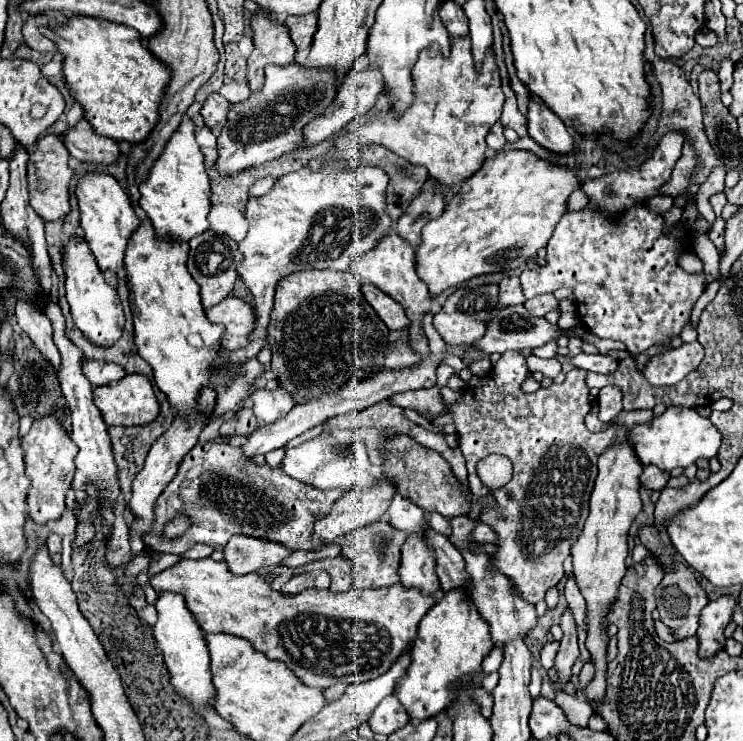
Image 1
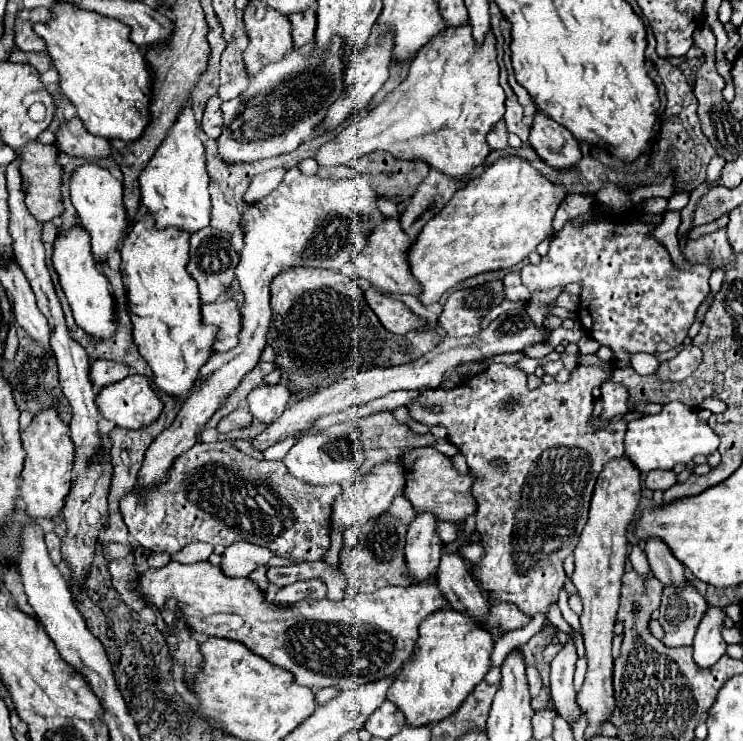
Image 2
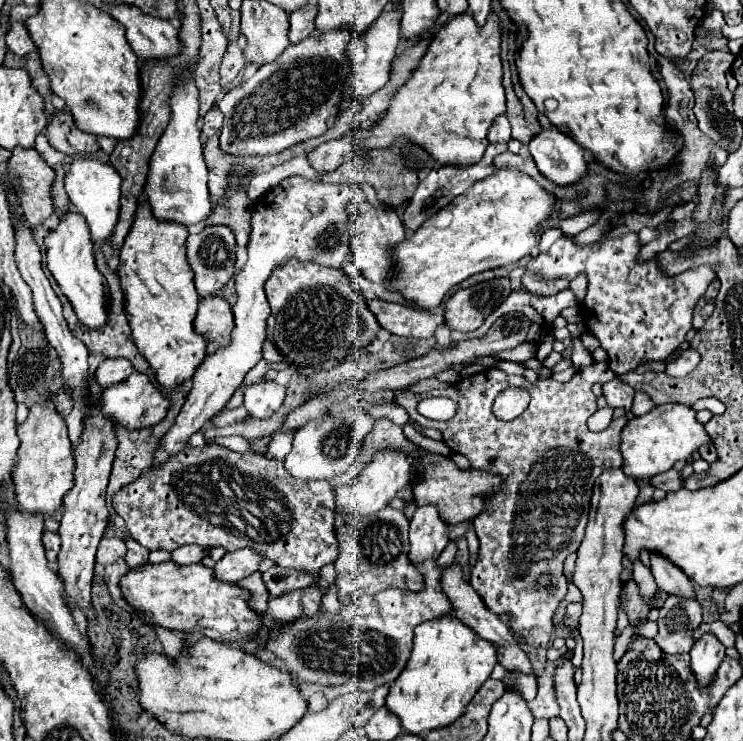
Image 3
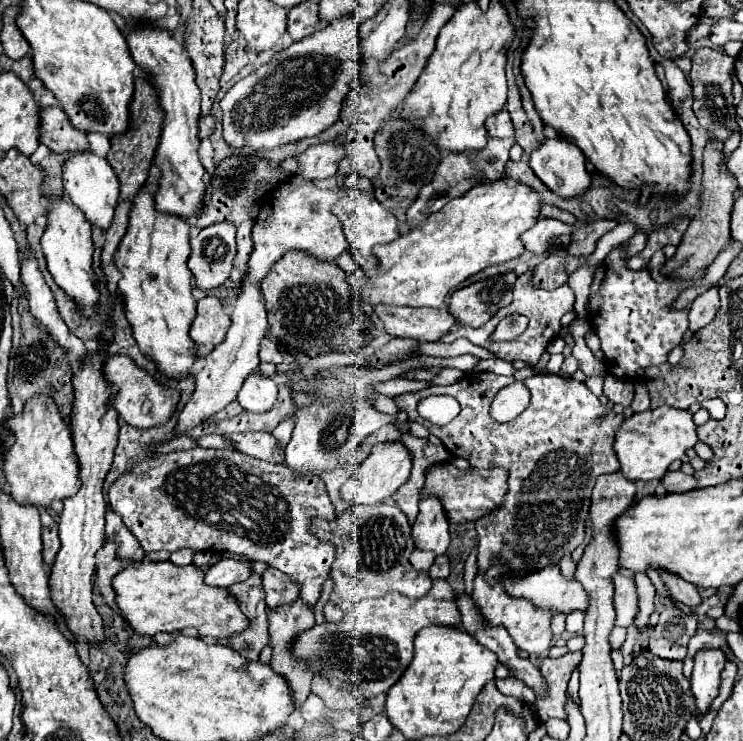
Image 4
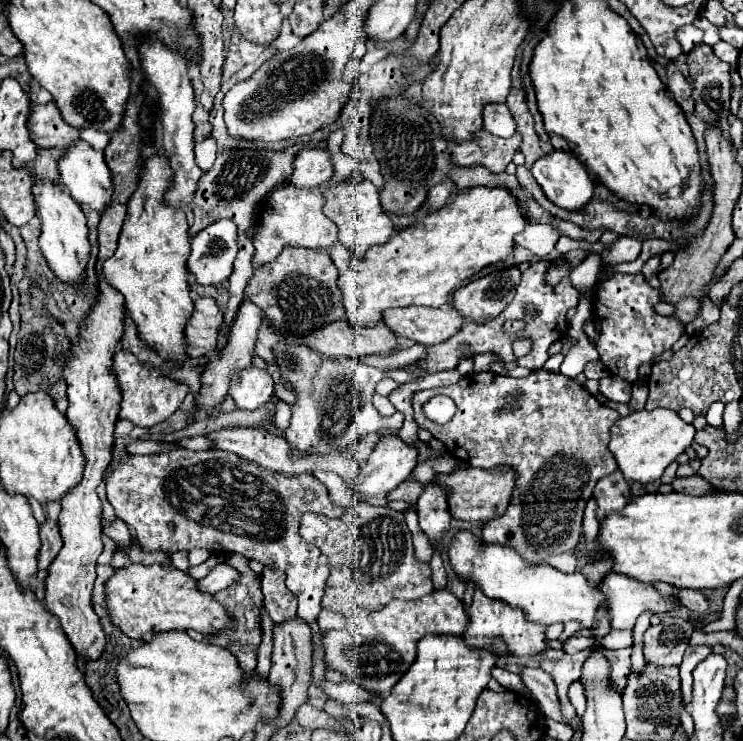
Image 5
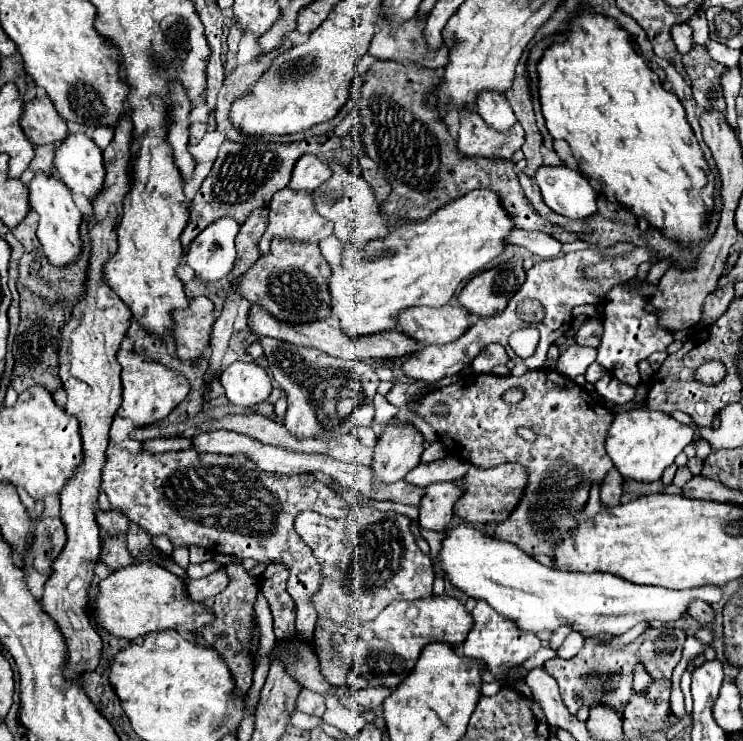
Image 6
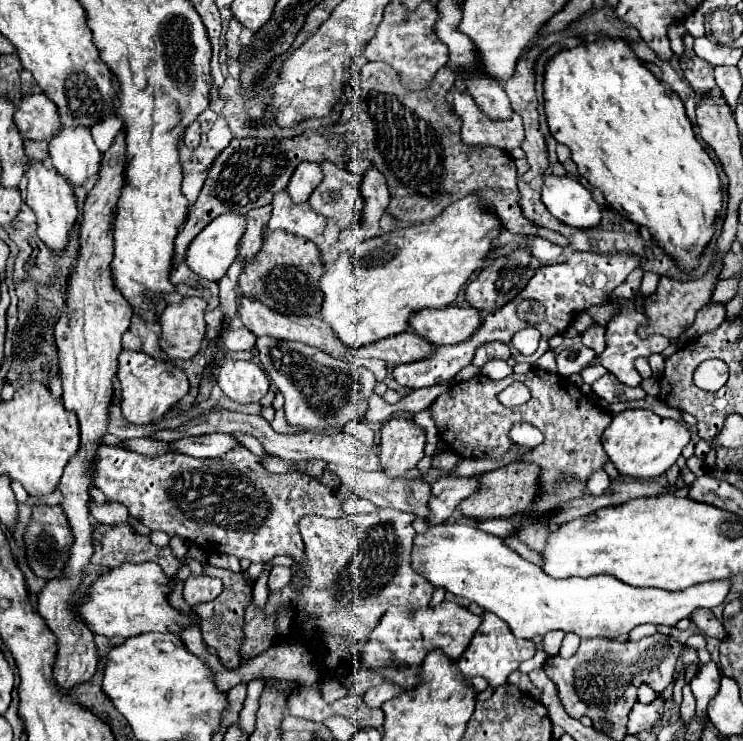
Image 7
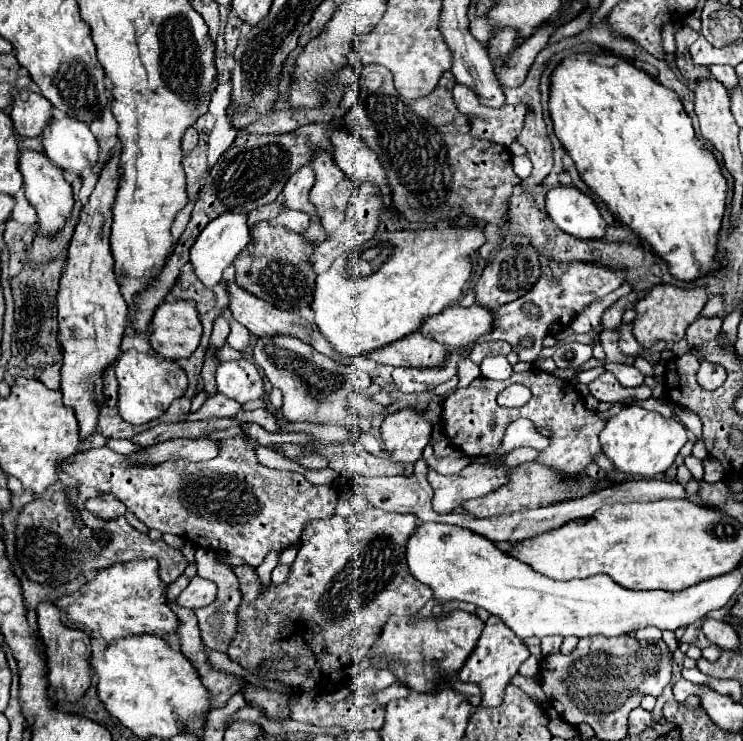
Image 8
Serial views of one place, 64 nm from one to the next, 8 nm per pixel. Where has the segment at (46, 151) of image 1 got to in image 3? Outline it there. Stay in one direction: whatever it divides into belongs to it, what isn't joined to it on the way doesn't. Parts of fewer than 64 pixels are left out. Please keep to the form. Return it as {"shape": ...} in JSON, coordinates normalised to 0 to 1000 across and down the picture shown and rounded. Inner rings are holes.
{"shape":[[[19,200],[16,213],[11,216],[11,235],[19,238],[27,254],[27,278],[38,302],[57,302],[73,286],[70,248],[75,232],[48,200]]]}

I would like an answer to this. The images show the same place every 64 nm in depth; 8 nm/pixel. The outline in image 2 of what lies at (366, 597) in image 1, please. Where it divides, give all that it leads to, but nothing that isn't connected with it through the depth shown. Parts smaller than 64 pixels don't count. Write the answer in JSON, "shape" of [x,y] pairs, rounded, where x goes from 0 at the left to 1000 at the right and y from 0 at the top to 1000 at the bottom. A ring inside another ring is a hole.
{"shape":[[[275,756],[261,761],[229,758],[221,767],[194,772],[180,794],[205,815],[213,818],[221,839],[226,842],[226,826],[218,823],[218,815],[226,807],[237,807],[242,812],[242,823],[261,853],[272,853],[277,858],[296,858],[310,864],[328,866],[342,883],[374,896],[396,910],[398,920],[417,928],[439,928],[458,926],[474,928],[482,923],[503,920],[520,915],[538,904],[538,899],[552,888],[560,866],[563,842],[590,821],[600,818],[598,804],[587,794],[587,785],[579,788],[555,788],[555,791],[524,791],[520,799],[501,802],[479,802],[474,810],[463,807],[458,812],[436,810],[412,810],[409,815],[398,815],[398,821],[371,821],[366,810],[358,807],[358,799],[345,794],[336,780],[310,780],[301,777],[299,767]]]}

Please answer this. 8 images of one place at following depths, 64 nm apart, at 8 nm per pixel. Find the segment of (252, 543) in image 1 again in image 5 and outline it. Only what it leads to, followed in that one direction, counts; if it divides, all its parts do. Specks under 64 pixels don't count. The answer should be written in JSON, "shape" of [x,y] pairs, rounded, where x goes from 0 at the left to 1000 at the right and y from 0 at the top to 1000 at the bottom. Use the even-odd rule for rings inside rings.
{"shape":[[[296,758],[296,761],[291,761],[291,764],[283,769],[283,775],[280,775],[277,780],[272,780],[272,783],[266,785],[266,791],[269,791],[269,796],[275,796],[275,799],[291,802],[291,799],[307,794],[310,788],[315,788],[318,783],[323,783],[323,772],[318,772],[315,767],[310,767],[307,758]]]}

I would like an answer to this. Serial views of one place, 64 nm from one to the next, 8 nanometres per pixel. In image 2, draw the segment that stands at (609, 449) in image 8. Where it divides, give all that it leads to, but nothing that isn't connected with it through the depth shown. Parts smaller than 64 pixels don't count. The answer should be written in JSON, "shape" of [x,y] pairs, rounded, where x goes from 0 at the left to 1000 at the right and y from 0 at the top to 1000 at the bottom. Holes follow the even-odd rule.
{"shape":[[[899,543],[888,559],[851,567],[845,572],[840,599],[843,615],[864,640],[869,640],[875,634],[904,634],[910,626],[926,626],[939,613],[956,615],[966,607],[969,591],[961,586],[953,570],[939,564],[937,551],[926,551],[918,543]]]}

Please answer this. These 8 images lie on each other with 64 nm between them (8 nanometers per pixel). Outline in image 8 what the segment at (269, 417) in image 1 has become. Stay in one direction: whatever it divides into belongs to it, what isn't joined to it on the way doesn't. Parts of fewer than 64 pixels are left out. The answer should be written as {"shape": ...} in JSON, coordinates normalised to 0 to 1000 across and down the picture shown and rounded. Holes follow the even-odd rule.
{"shape":[[[336,486],[299,489],[291,499],[291,521],[301,534],[328,545],[355,532],[355,513]]]}

